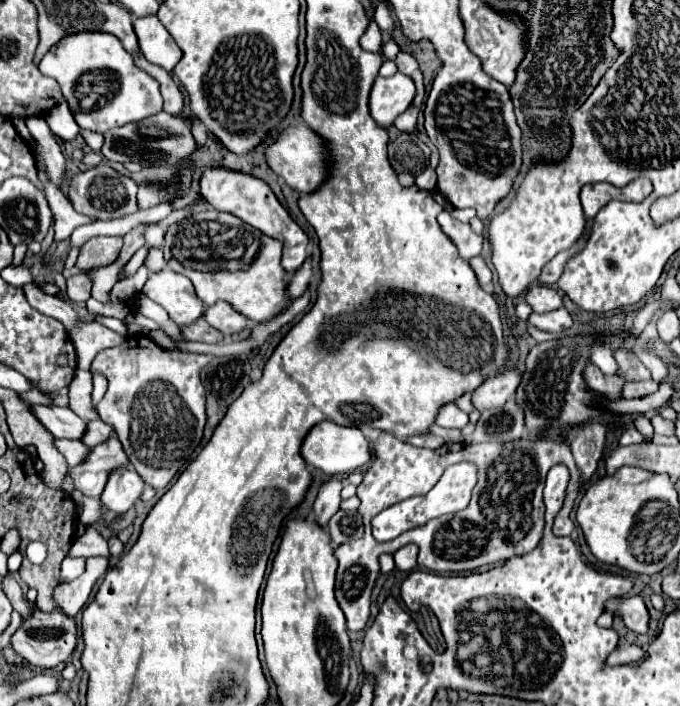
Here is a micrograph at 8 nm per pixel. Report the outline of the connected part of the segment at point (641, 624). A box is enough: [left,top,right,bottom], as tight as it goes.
[605,597,649,633]

